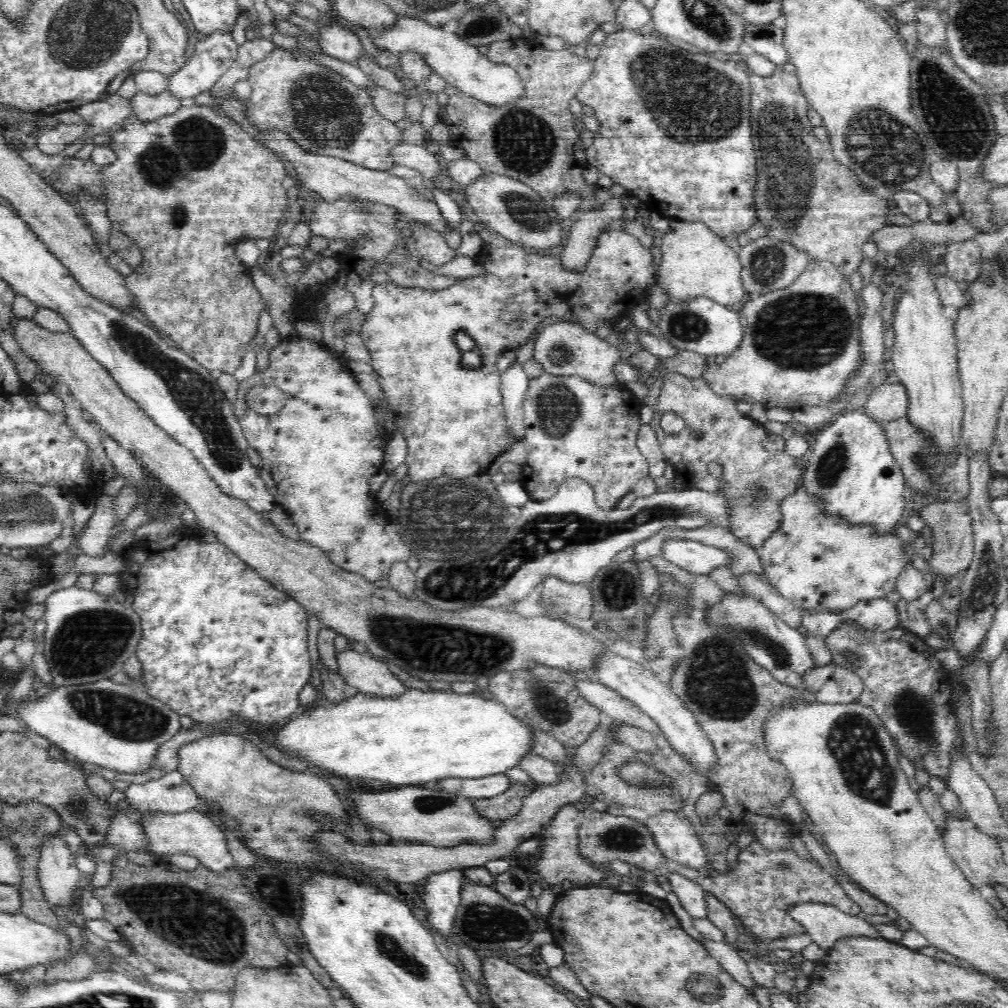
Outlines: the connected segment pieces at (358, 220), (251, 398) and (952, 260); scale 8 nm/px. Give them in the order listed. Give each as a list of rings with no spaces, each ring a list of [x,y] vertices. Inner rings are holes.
[[[323,200],[318,203],[314,213],[309,218],[309,227],[314,236],[324,236],[328,242],[334,240],[345,240],[346,250],[339,253],[339,271],[333,278],[334,284],[338,287],[345,287],[355,298],[355,308],[366,315],[375,304],[371,290],[374,287],[372,272],[376,266],[380,266],[382,272],[388,273],[388,270],[394,266],[394,262],[388,264],[384,261],[386,256],[392,254],[396,244],[402,240],[401,230],[396,227],[397,210],[394,207],[376,204],[359,204],[353,200],[338,201],[326,203]],[[350,265],[357,269],[350,274]]]
[[[257,385],[245,395],[246,409],[257,416],[268,416],[282,410],[288,397],[276,386]]]
[[[976,241],[954,242],[947,246],[944,259],[944,274],[955,281],[971,282],[980,272],[982,255]]]

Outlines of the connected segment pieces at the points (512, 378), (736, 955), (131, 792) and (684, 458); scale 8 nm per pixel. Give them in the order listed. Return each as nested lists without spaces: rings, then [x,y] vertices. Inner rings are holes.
[[[516,360],[506,371],[500,374],[500,386],[509,428],[517,439],[523,439],[526,426],[523,424],[524,414],[522,406],[529,382],[526,371]]]
[[[702,937],[702,944],[708,954],[717,959],[729,974],[742,986],[754,990],[755,982],[748,971],[747,958],[739,950],[732,948],[726,942],[714,942],[712,939]]]
[[[172,770],[158,780],[131,784],[124,794],[134,811],[142,810],[192,810],[200,802],[199,794],[184,780],[179,770]]]
[[[670,372],[663,380],[664,387],[649,425],[656,432],[665,461],[674,467],[674,478],[686,489],[723,494],[731,534],[756,549],[761,547],[780,528],[781,502],[784,496],[799,488],[807,460],[792,458],[786,452],[784,440],[770,442],[766,428],[750,418],[742,418],[736,410],[736,402],[729,396],[719,396],[706,379]],[[666,412],[674,412],[686,420],[688,428],[678,436],[666,436],[660,428],[660,418]],[[710,462],[722,467],[722,476],[716,478],[710,474]]]

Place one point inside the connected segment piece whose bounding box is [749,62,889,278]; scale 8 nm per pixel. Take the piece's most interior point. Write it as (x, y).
(805, 197)

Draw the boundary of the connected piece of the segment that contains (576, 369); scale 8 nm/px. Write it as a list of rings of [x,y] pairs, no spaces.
[[[559,321],[546,325],[535,340],[533,360],[542,365],[546,374],[581,375],[590,383],[606,386],[621,386],[613,366],[620,363],[620,350],[600,340],[594,331],[582,330],[582,326]]]

